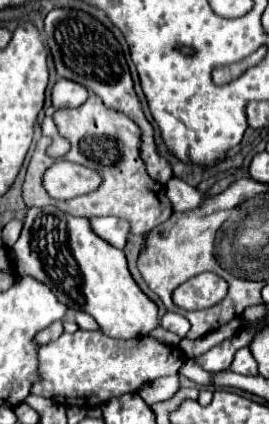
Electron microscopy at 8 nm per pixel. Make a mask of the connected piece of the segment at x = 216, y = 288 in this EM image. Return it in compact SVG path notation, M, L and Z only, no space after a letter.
M202 273L182 283L172 299L182 309L206 309L216 305L226 293L226 281L214 273Z

